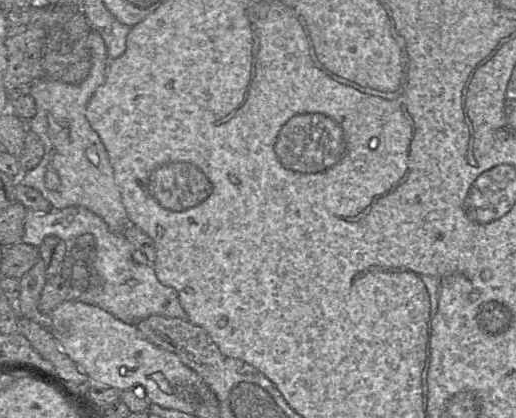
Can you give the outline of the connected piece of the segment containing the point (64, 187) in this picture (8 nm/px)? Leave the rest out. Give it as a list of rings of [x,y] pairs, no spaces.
[[[97,31],[90,32],[87,42],[92,56],[92,68],[82,83],[72,85],[45,77],[30,85],[36,114],[26,122],[26,126],[41,139],[44,155],[35,168],[21,173],[18,180],[39,191],[53,209],[83,206],[101,217],[113,231],[123,234],[129,222],[121,193],[115,183],[106,148],[86,117],[87,104],[96,89],[104,83],[108,64],[112,60]]]

